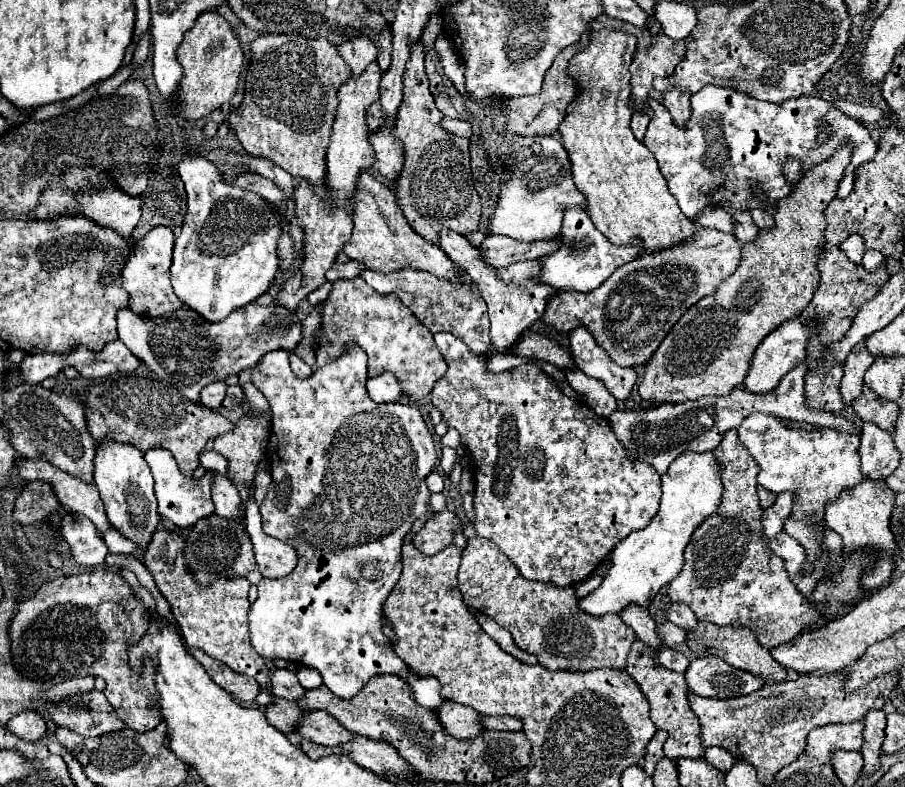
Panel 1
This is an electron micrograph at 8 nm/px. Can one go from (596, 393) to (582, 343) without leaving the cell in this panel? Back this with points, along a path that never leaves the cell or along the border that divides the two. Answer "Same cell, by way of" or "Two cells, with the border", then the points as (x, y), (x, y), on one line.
Two cells, with the border (576, 367), (579, 371), (585, 373), (587, 377), (601, 381), (607, 388), (607, 391), (619, 403)

